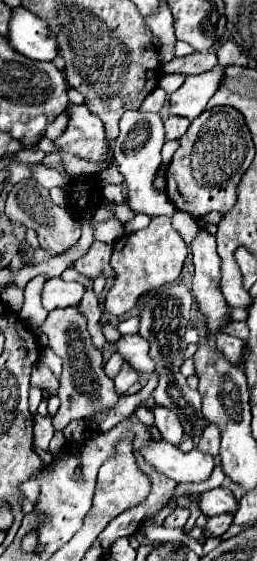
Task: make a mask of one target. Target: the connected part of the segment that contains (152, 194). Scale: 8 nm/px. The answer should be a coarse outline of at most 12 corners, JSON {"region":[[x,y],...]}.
{"region":[[129,109],[113,159],[135,213],[173,215],[153,189],[161,165],[163,121]]}

